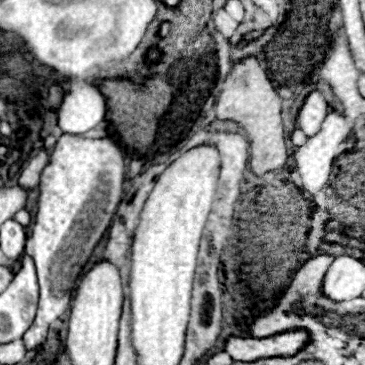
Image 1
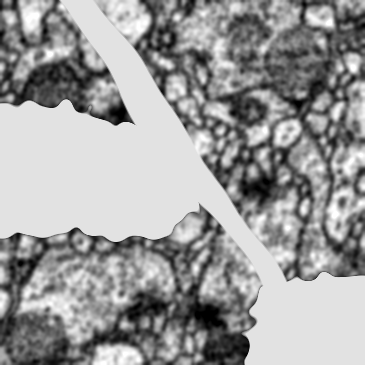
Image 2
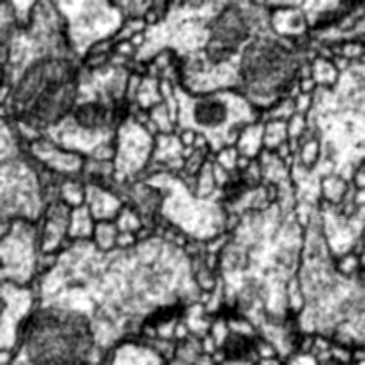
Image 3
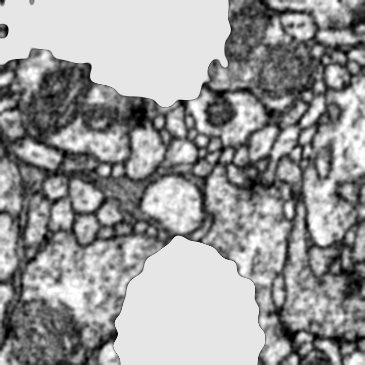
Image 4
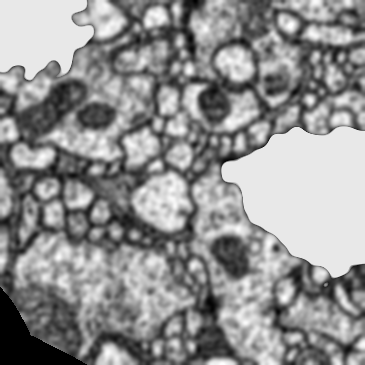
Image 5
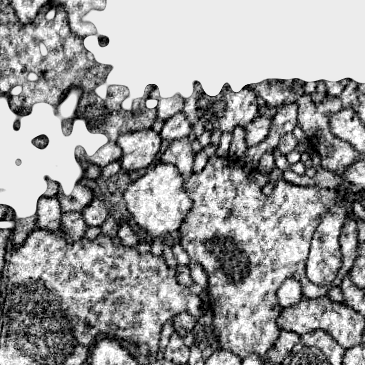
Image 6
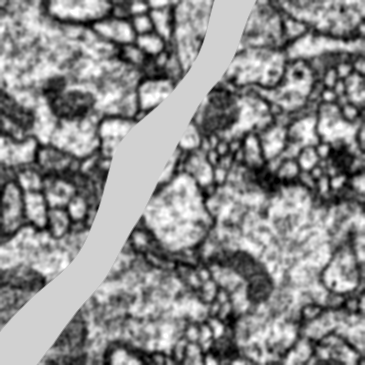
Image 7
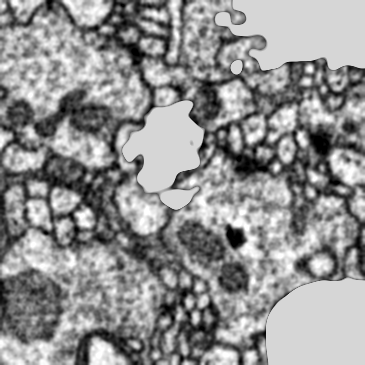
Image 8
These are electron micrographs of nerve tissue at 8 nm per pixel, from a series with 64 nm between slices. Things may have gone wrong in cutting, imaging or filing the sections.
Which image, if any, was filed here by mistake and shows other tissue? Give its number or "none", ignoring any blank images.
1

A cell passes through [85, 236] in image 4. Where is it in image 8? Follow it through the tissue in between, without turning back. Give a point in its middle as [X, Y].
[65, 228]

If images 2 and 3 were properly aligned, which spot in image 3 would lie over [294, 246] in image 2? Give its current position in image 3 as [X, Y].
[298, 256]

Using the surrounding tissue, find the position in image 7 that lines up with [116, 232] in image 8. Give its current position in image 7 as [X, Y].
[135, 243]

